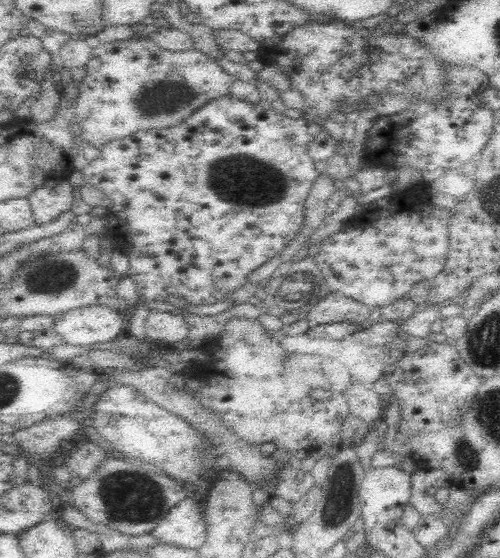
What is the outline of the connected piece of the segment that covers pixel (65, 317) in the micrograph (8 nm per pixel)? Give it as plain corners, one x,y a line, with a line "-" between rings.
87,306
56,316
53,329
67,345
81,345
90,348
93,344
114,340
131,326
131,322
120,312
114,312
111,308
101,306

